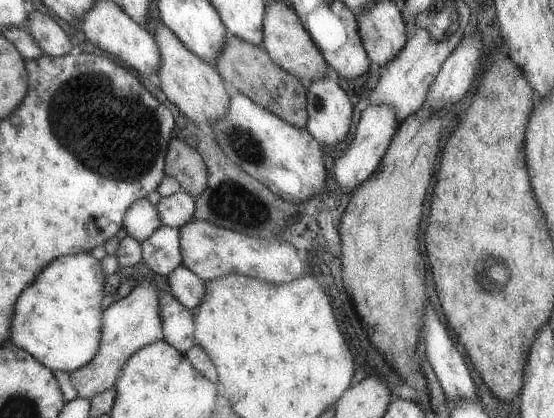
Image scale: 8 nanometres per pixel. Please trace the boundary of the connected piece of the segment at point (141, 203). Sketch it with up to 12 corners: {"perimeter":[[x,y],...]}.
{"perimeter":[[147,199],[131,203],[122,220],[127,236],[139,242],[160,224]]}

